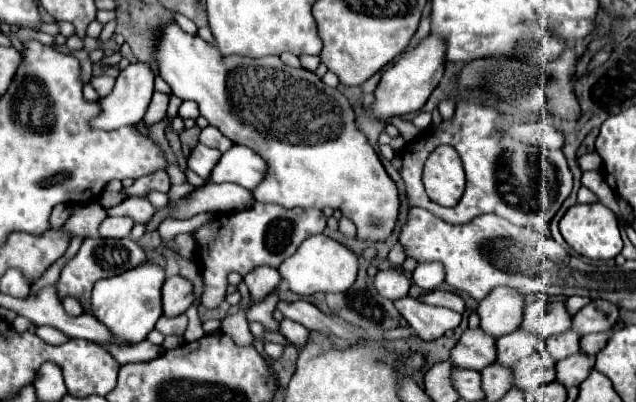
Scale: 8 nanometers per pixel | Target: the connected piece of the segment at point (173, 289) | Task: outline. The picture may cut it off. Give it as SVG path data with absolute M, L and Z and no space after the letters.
M171 276L163 284L163 316L173 318L183 314L193 302L193 286L181 276Z

